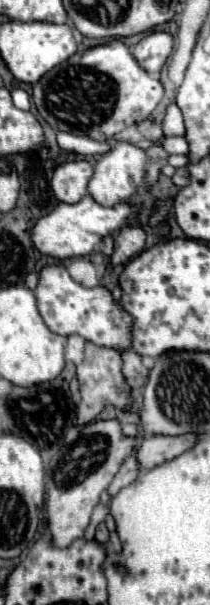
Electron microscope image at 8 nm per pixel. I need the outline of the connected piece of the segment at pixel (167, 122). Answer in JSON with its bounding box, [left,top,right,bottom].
[161,104,185,136]

